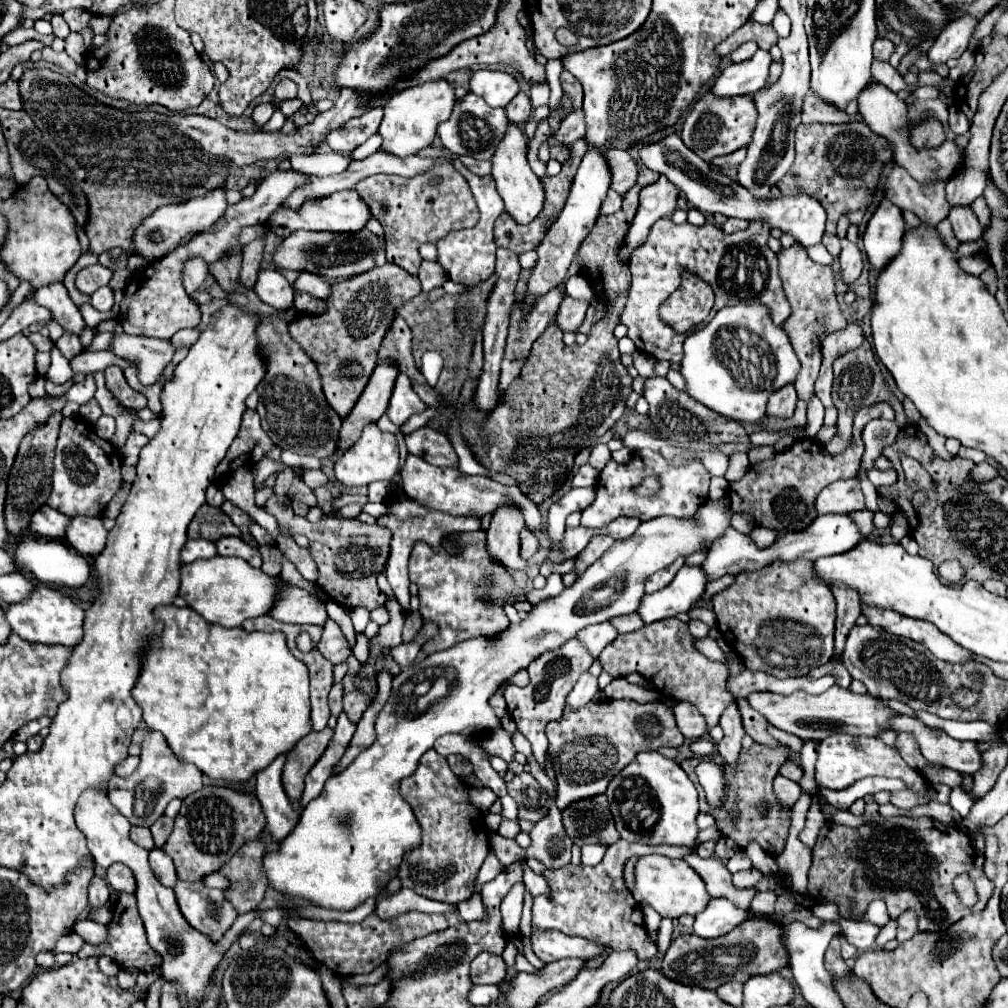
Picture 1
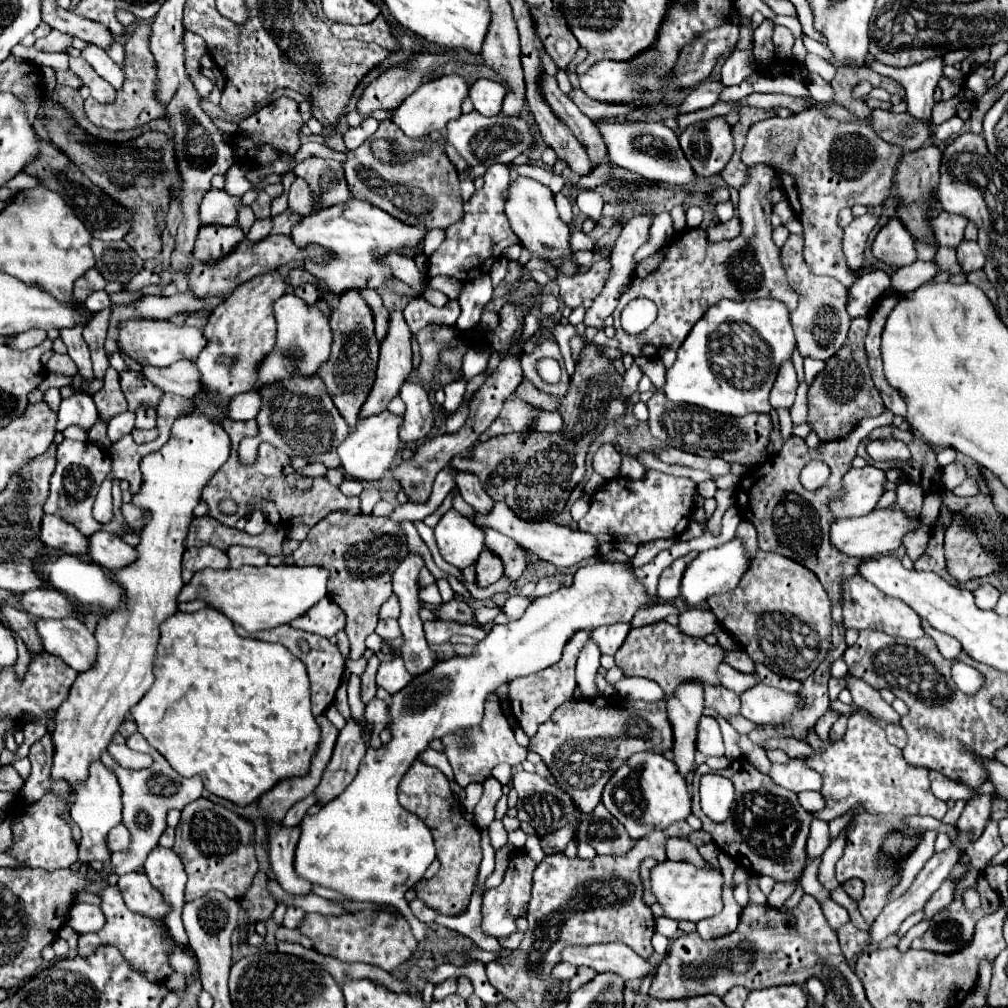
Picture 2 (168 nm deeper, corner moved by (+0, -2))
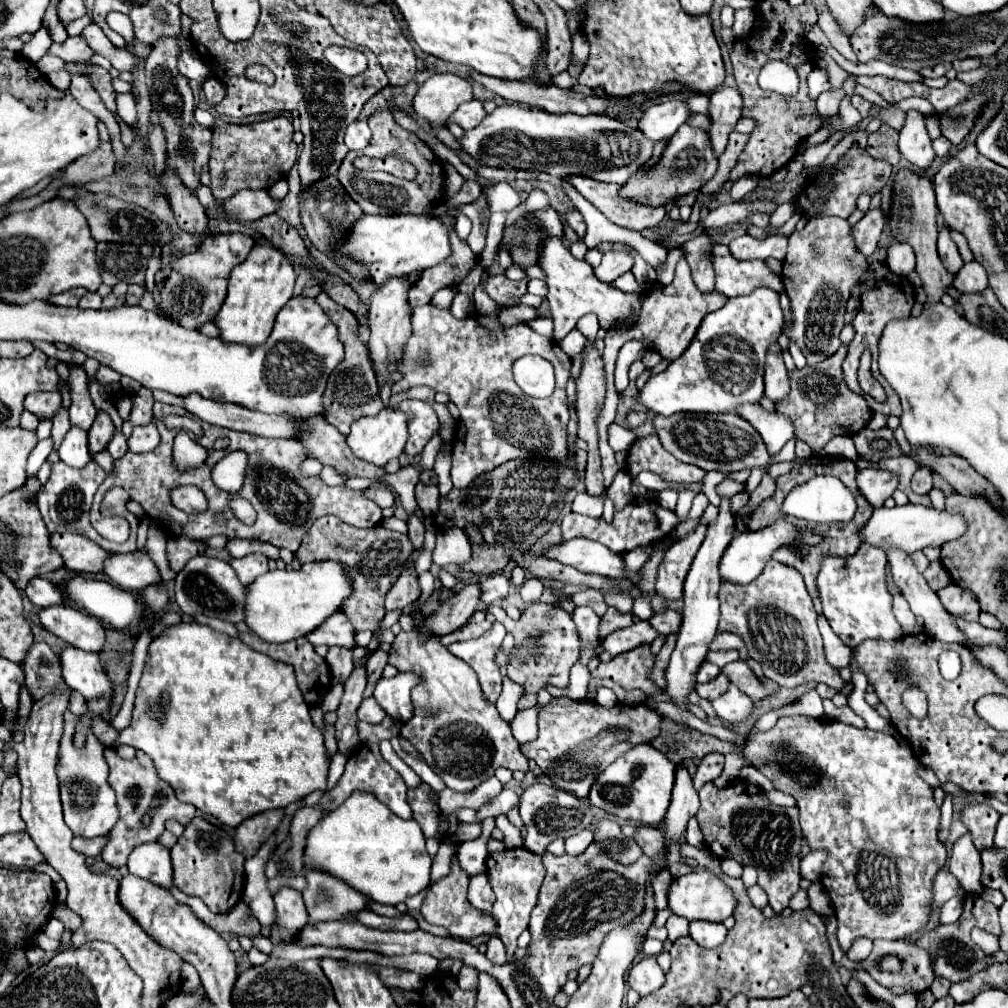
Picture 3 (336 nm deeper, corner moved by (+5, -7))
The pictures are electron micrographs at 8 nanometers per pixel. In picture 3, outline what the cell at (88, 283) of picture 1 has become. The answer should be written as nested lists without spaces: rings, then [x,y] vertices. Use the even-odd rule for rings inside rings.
[[[76,288],[76,290],[68,290],[64,294],[56,294],[56,298],[48,298],[48,302],[54,306],[78,306],[80,296],[84,296],[84,294],[86,294],[84,288]]]

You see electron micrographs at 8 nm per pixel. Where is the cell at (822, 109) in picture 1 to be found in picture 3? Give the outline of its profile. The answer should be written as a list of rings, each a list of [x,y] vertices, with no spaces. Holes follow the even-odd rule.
[[[880,126],[876,134],[870,134],[866,152],[876,160],[886,160],[890,166],[896,166],[900,162],[898,132],[888,126]]]

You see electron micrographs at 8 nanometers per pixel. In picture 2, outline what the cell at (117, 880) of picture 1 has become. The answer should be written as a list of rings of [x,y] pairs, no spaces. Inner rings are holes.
[[[127,873],[121,875],[117,881],[123,899],[127,903],[129,909],[133,909],[135,913],[147,915],[147,917],[165,917],[169,911],[169,905],[163,901],[161,893],[157,893],[157,889],[153,889],[153,885],[149,883],[149,879],[143,873]]]

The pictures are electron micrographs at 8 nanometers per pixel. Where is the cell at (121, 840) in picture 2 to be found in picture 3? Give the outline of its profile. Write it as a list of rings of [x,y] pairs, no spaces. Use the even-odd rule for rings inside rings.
[[[74,836],[72,840],[72,848],[80,854],[86,854],[86,856],[98,856],[102,852],[102,846],[106,846],[106,840],[108,836],[98,836],[98,838],[92,838],[92,840],[84,840],[80,836]]]

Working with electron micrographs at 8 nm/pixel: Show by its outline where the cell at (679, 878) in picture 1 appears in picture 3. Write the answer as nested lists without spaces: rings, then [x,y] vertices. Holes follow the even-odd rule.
[[[696,868],[686,876],[680,876],[672,882],[668,894],[668,906],[674,914],[688,918],[688,920],[710,920],[710,922],[724,922],[736,910],[736,896],[716,874]]]

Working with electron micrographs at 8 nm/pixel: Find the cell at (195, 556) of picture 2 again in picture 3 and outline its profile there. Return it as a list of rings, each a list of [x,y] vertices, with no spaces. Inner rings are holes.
[[[194,556],[176,576],[176,604],[184,614],[206,614],[230,624],[244,622],[244,598],[246,586],[236,578],[232,566],[224,560]]]

